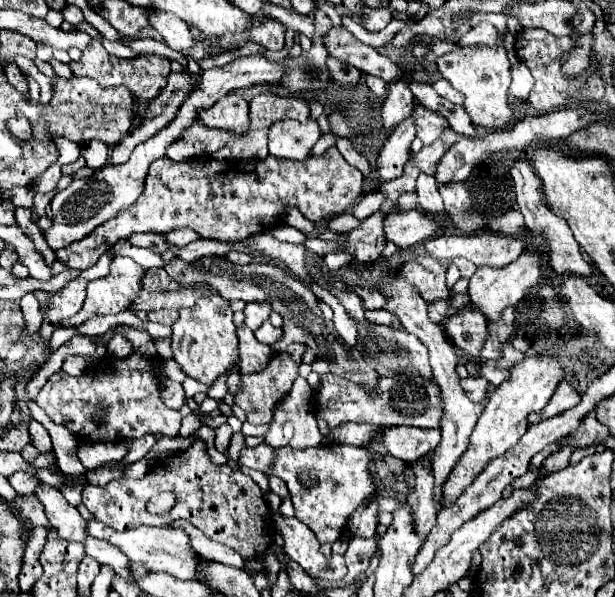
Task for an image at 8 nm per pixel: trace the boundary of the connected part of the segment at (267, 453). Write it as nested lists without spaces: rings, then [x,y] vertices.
[[[260,443],[252,449],[242,449],[240,463],[286,481],[296,519],[314,531],[320,541],[320,553],[326,559],[332,559],[332,543],[340,539],[348,515],[376,491],[376,483],[372,483],[372,475],[368,475],[368,463],[372,463],[372,451],[368,451],[368,447],[328,443],[296,451],[294,447],[270,447]]]

